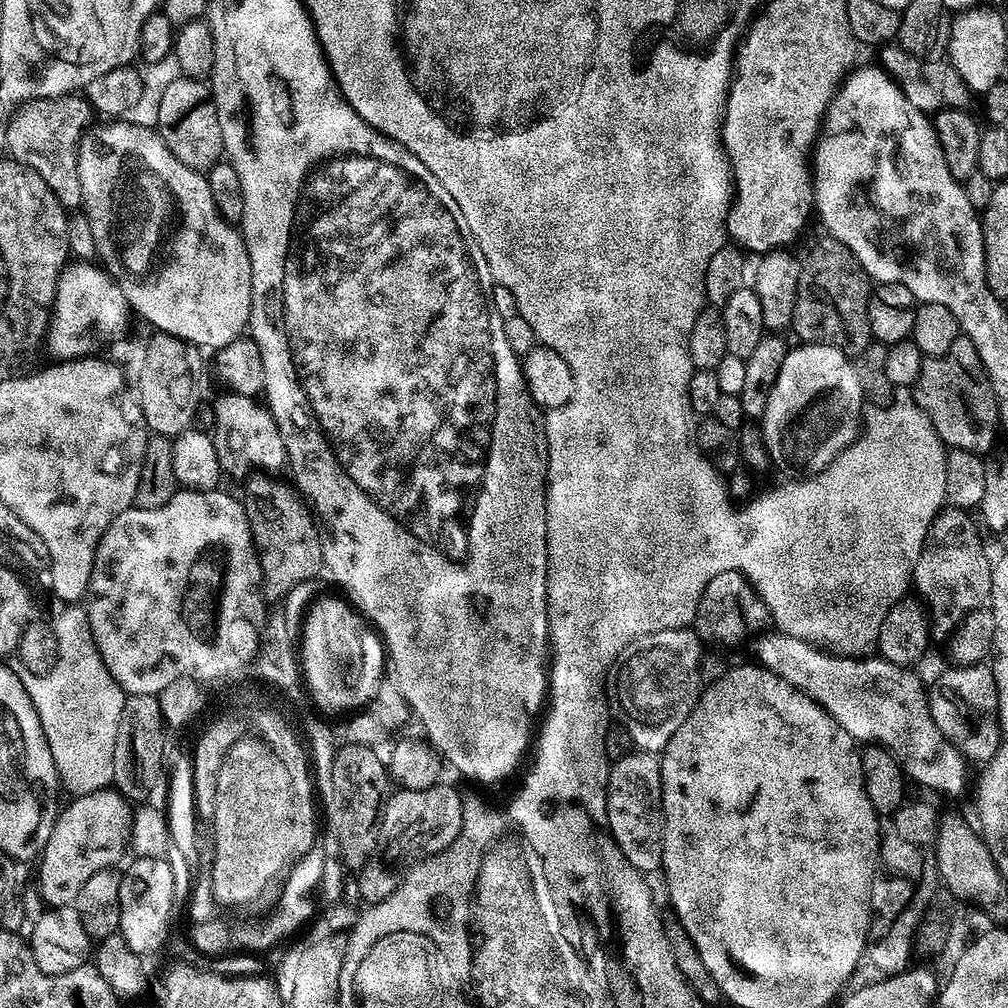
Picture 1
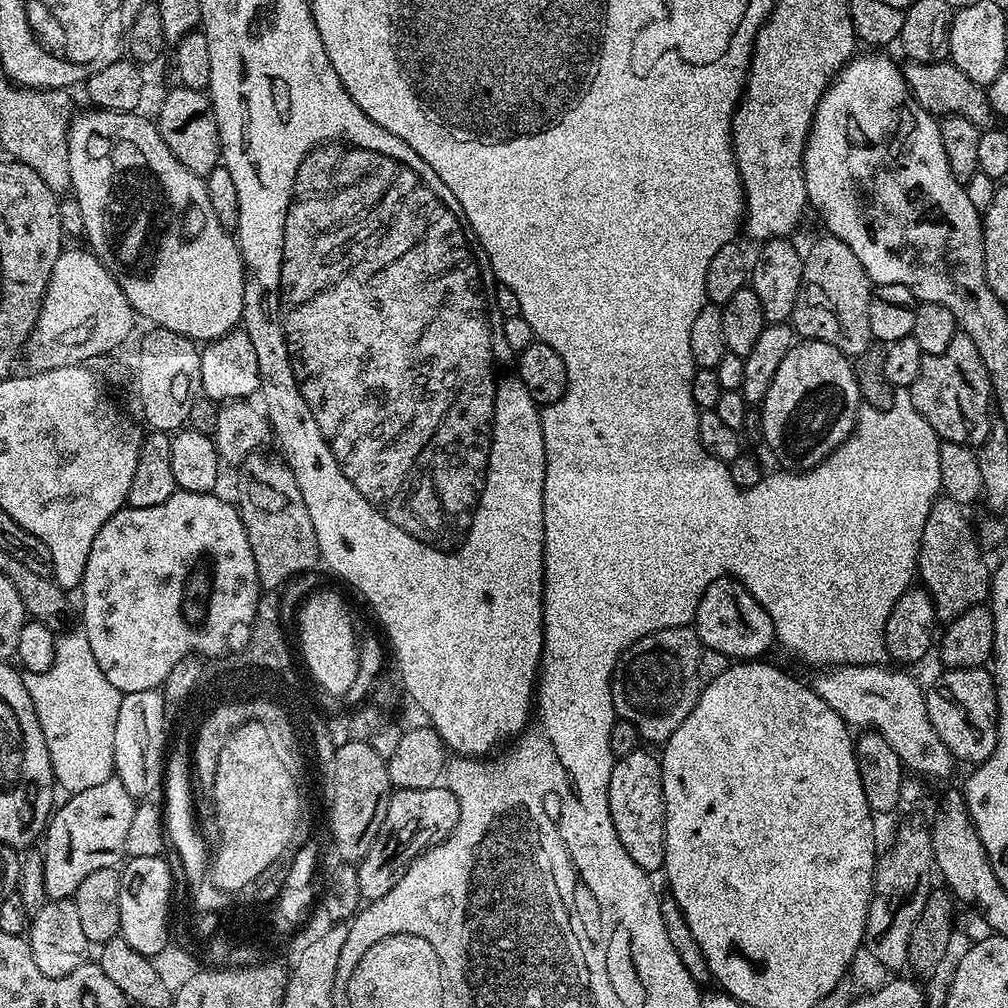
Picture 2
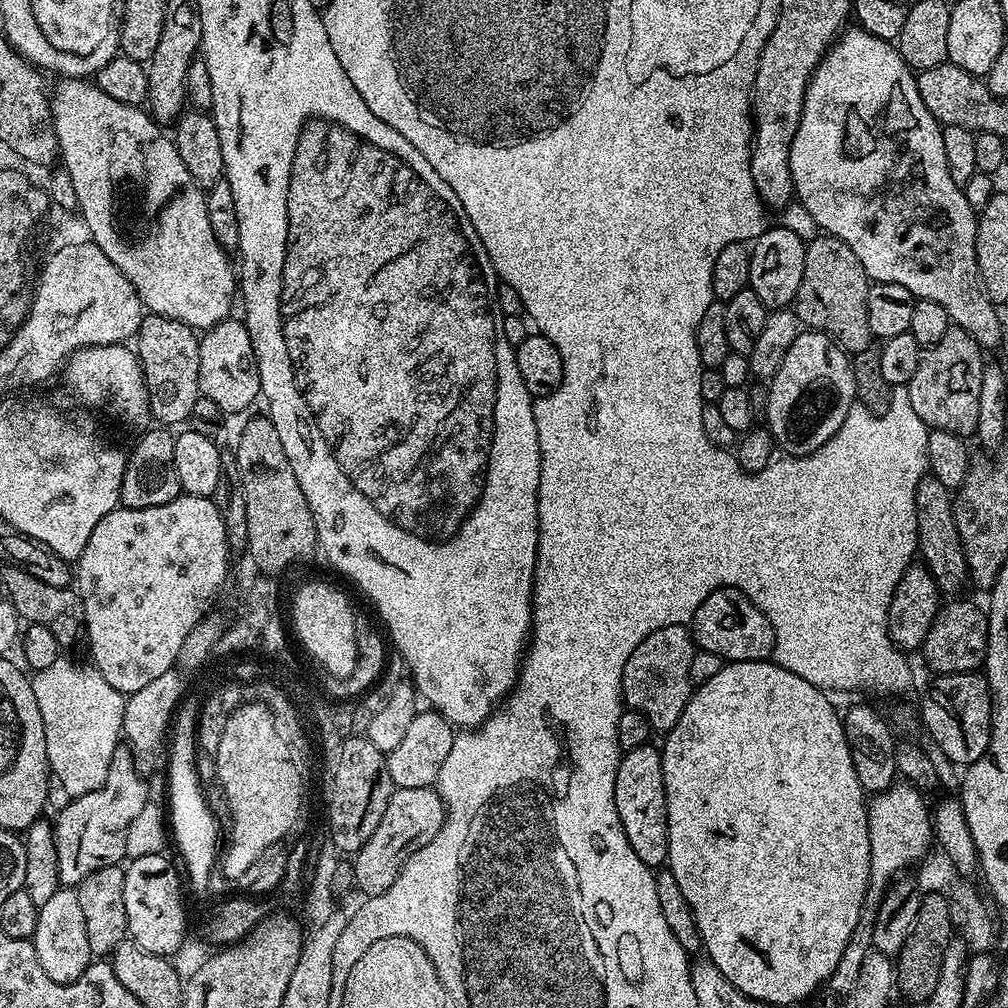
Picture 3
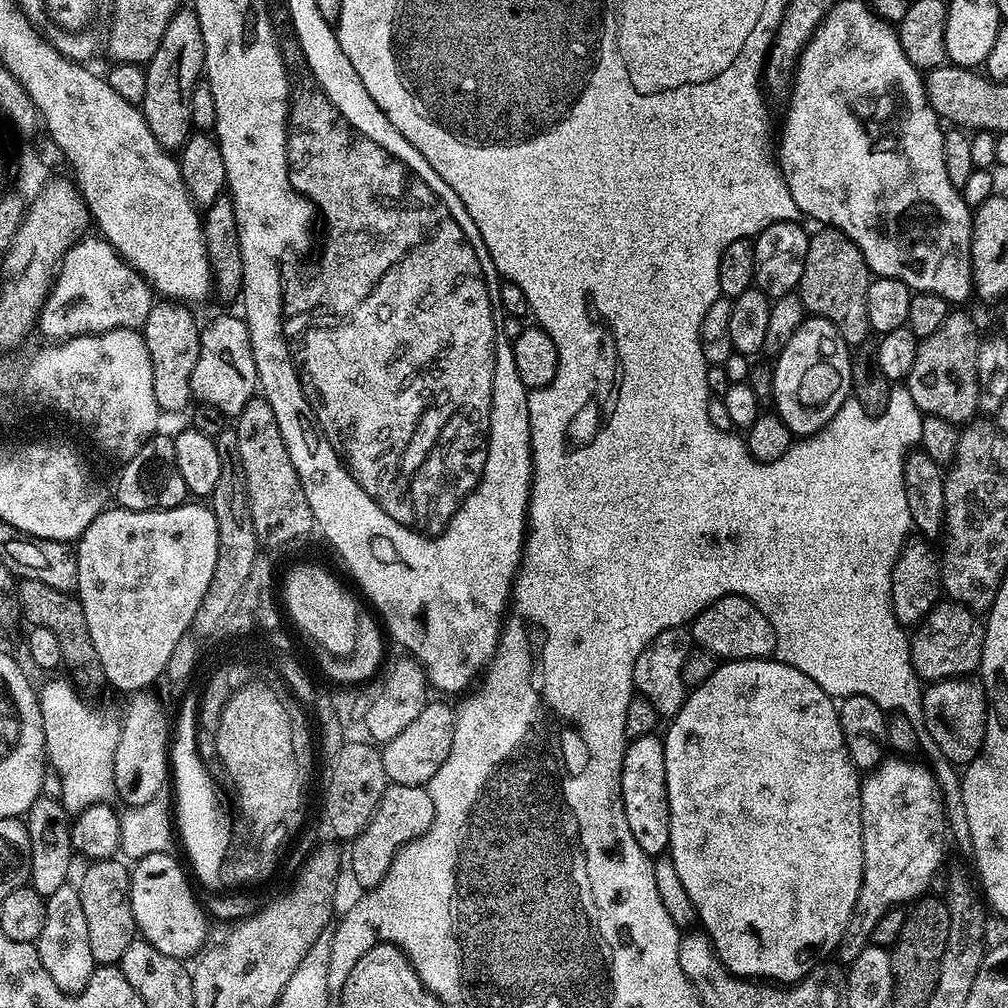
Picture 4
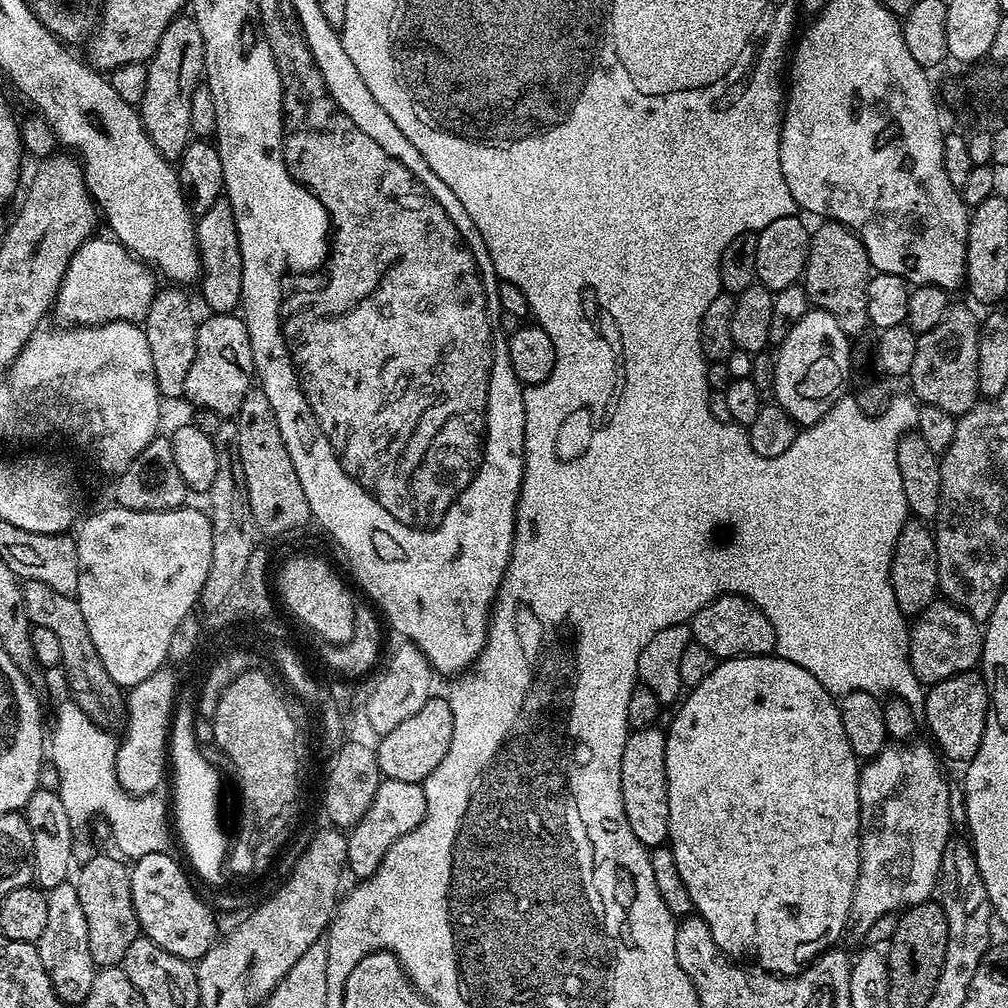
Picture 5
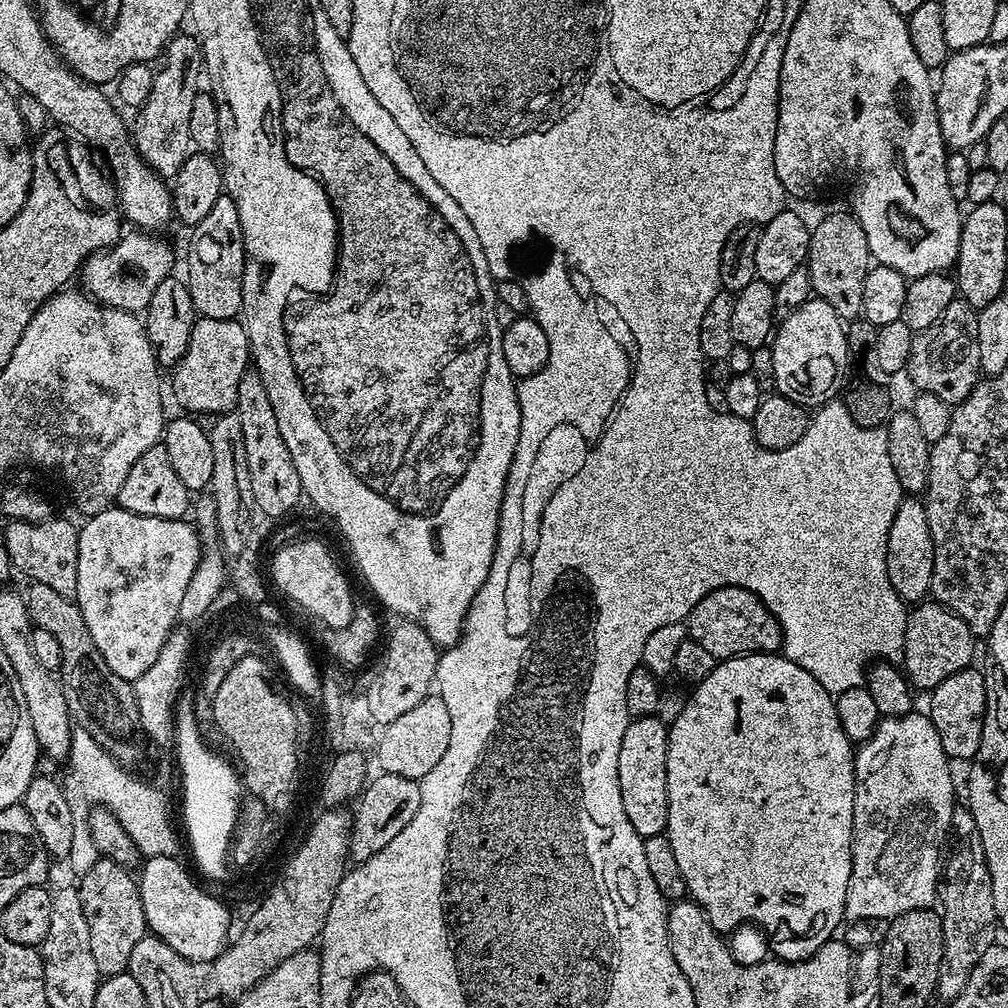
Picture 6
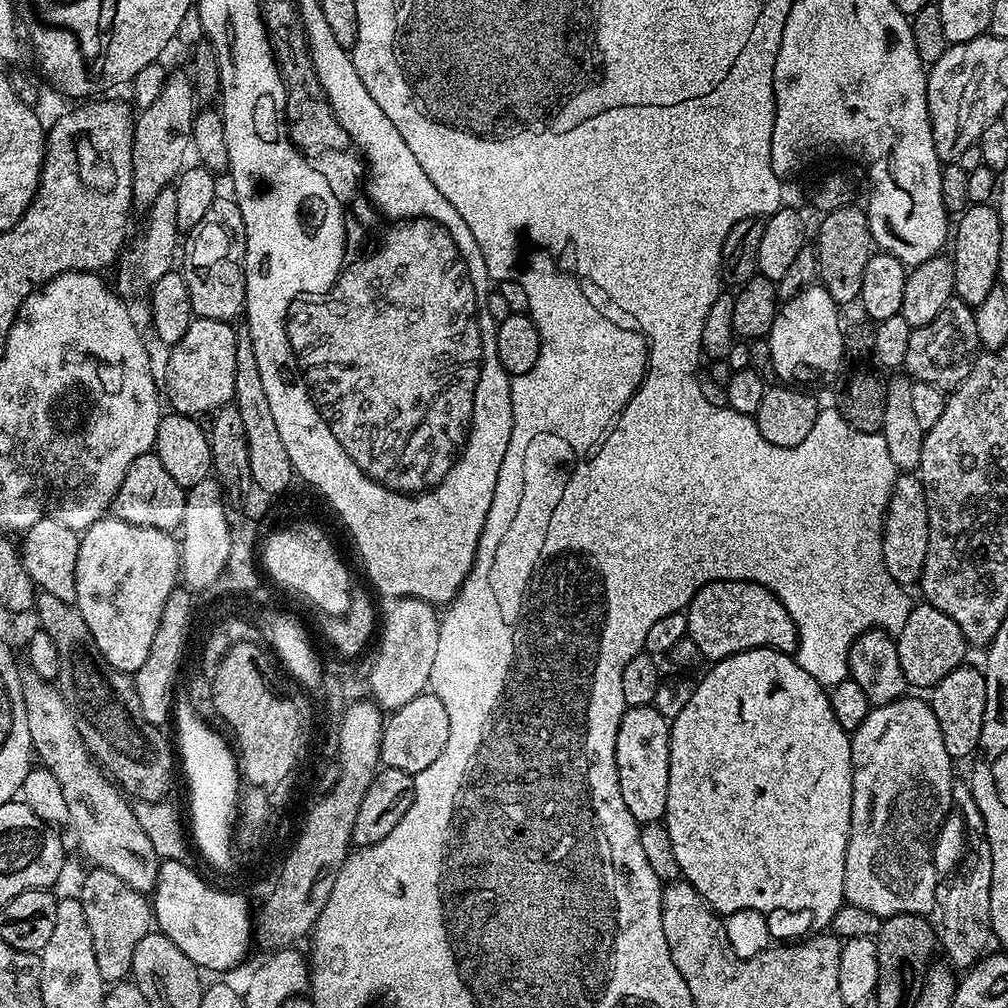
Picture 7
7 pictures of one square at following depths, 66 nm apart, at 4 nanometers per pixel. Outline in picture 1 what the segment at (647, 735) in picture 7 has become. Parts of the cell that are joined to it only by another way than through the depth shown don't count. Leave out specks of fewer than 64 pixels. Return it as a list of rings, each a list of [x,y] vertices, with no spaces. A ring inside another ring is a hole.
[[[633,750],[626,754],[626,758],[615,761],[608,770],[608,785],[606,786],[606,818],[608,819],[608,830],[612,833],[614,842],[618,846],[618,850],[622,850],[622,854],[626,854],[626,862],[630,862],[630,866],[634,866],[639,872],[651,874],[651,872],[659,873],[662,868],[662,850],[664,849],[664,809],[661,808],[662,802],[662,774],[660,773],[660,756],[654,752],[641,752]]]

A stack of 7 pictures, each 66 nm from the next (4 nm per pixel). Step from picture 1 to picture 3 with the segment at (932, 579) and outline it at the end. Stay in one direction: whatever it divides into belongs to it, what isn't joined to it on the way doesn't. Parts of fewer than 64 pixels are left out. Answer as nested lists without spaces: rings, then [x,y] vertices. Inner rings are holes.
[[[925,478],[921,480],[916,491],[916,509],[918,510],[918,530],[920,542],[918,556],[928,567],[932,577],[936,579],[941,593],[960,592],[964,583],[969,583],[968,563],[962,550],[962,538],[958,534],[958,526],[954,522],[952,502],[954,496],[949,488],[942,486],[942,482]]]

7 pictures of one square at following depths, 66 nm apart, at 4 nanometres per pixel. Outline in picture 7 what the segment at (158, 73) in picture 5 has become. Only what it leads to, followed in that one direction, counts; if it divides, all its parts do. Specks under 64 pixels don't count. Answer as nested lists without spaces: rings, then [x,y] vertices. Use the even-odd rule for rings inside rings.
[[[169,71],[168,81],[162,86],[162,94],[150,106],[139,109],[132,125],[132,202],[137,209],[151,209],[164,187],[171,185],[185,167],[184,151],[192,144],[192,120],[198,111],[192,80],[184,72]]]

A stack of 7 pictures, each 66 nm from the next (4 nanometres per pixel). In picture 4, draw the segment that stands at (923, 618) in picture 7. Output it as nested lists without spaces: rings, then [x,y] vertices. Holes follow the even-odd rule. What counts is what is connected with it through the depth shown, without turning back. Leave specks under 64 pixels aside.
[[[944,600],[932,608],[930,615],[915,629],[910,640],[912,665],[921,681],[935,683],[938,680],[960,678],[979,669],[986,628],[983,619],[975,619],[974,616],[975,613],[959,601]]]

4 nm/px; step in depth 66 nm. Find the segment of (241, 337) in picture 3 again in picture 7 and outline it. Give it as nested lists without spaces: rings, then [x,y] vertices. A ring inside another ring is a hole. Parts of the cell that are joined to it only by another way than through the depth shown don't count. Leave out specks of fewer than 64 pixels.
[[[196,318],[193,319],[192,325],[186,330],[186,334],[182,334],[182,338],[178,343],[171,345],[170,351],[172,352],[168,356],[168,369],[164,372],[164,380],[162,376],[162,384],[168,387],[168,396],[166,392],[166,400],[170,405],[171,411],[180,412],[184,416],[190,416],[195,418],[198,414],[202,414],[203,411],[215,412],[217,408],[223,406],[223,404],[233,403],[232,395],[234,394],[234,354],[236,353],[236,328],[227,320],[215,320],[214,318]]]

